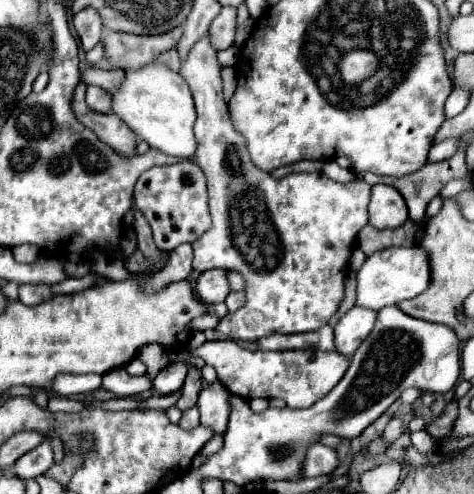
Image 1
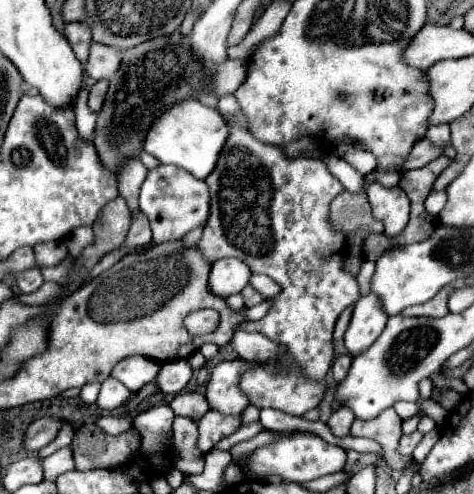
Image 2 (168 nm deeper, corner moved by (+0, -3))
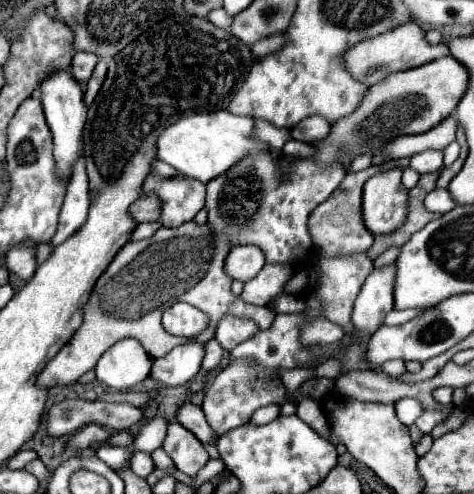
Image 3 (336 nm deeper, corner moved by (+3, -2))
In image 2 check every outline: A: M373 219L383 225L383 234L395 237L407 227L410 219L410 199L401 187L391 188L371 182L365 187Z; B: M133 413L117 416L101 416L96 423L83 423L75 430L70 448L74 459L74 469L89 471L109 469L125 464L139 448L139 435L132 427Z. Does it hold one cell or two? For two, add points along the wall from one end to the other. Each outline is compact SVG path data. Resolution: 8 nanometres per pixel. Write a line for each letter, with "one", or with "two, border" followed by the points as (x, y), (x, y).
A: one
B: two, border (96, 423), (99, 427), (114, 435), (126, 431), (131, 425)

